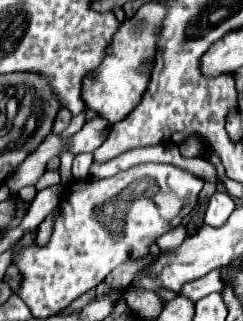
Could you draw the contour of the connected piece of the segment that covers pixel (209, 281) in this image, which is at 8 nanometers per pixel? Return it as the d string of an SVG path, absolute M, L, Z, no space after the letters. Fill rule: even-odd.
M212 270L206 276L202 276L202 278L190 282L190 284L186 284L186 288L182 288L180 294L186 296L186 298L190 298L192 302L196 302L196 300L200 300L200 298L204 298L204 296L208 296L212 292L222 292L222 288L224 288L222 270Z

